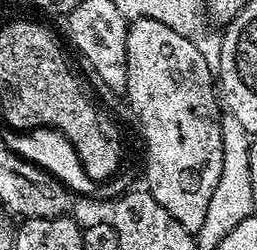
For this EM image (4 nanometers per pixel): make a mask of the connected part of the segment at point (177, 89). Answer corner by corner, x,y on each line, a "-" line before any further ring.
137,17
127,26
125,96
131,100
131,109
143,128
143,141
147,144
147,192
185,227
185,231
198,234
201,223
205,223
205,211
209,211
209,199
213,199
213,187
217,187
217,179
221,179
223,136
216,74
209,71
205,55
201,55
185,35
152,17

